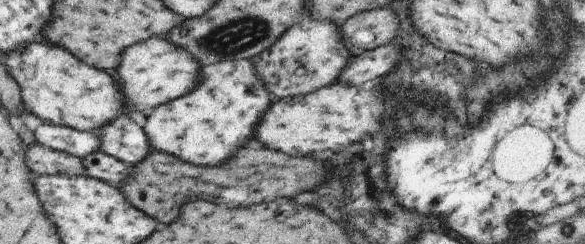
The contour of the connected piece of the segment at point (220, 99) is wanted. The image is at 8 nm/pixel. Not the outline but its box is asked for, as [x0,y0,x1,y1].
[141,59,273,167]

